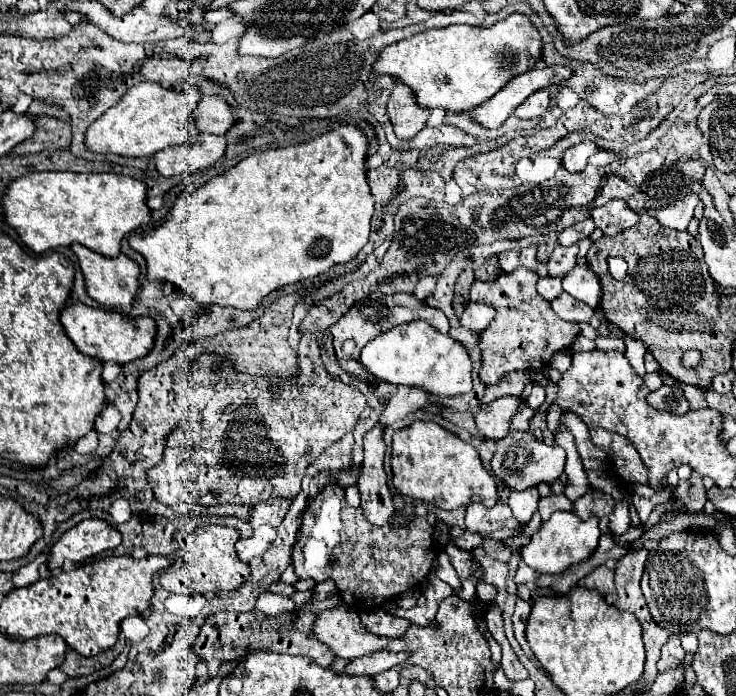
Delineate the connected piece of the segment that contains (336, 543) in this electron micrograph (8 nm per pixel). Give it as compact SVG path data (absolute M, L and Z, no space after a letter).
M337 485L323 487L317 497L313 497L307 507L301 513L301 537L293 549L293 567L295 575L303 579L313 579L317 583L325 579L333 579L337 583L339 595L349 607L377 607L387 599L395 599L397 595L415 589L423 583L423 579L429 575L435 559L433 539L431 539L431 525L425 517L415 515L413 503L405 503L405 507L399 511L407 525L399 527L393 521L385 527L373 527L369 519L365 519L365 511L361 507L351 507L345 501L345 489Z

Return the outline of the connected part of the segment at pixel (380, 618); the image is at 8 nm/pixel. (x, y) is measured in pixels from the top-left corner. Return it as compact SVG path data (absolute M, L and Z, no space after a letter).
M369 609L361 613L361 623L367 627L367 631L371 631L373 635L379 637L391 637L391 639L399 639L413 623L409 623L407 619L389 615L381 609Z

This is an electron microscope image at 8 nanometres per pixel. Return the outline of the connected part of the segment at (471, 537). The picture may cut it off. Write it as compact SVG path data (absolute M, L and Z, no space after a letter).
M465 531L462 536L455 540L455 544L465 550L473 550L478 547L482 542L479 534L474 534L469 531Z

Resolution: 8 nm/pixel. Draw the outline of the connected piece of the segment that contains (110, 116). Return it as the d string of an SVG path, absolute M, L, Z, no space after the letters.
M137 83L133 85L117 105L113 105L97 123L93 123L87 133L85 133L85 143L91 151L97 153L115 153L115 155L125 155L125 157L153 157L157 151L171 147L171 145L185 145L197 139L199 131L193 127L193 111L203 97L201 87L197 85L187 85L183 91L175 89L165 89L159 83Z

